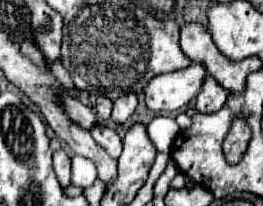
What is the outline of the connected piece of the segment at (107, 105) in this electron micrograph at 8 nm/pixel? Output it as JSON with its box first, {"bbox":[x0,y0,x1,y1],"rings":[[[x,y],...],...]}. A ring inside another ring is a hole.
{"bbox":[95,97,113,121],"rings":[[[97,97],[95,109],[97,109],[99,121],[107,121],[107,119],[111,117],[111,105],[113,105],[113,101],[111,101],[111,99],[107,99],[107,97]]]}

